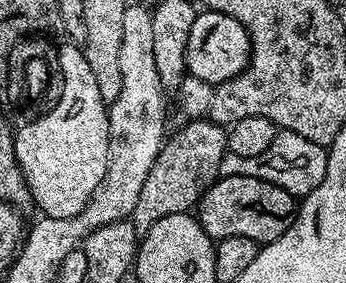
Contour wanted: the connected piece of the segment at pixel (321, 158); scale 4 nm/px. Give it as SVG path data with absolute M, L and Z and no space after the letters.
M290 130L280 131L275 140L271 140L271 148L263 152L263 156L235 156L225 153L219 164L220 177L227 176L255 176L259 180L267 180L267 184L275 184L294 196L304 196L319 188L323 176L327 172L326 147L315 144L303 136Z

